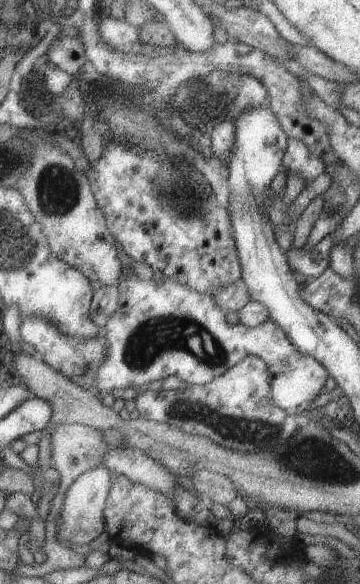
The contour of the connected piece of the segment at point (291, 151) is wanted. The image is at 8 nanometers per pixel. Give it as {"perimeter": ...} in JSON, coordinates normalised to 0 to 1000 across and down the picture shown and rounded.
{"perimeter":[[[800,236],[794,240],[794,257],[789,257],[789,271],[783,271],[783,284],[794,288],[794,298],[806,291],[833,295],[833,301],[844,301],[850,312],[867,312],[878,301],[906,295],[900,277],[872,267],[844,243],[833,243],[828,236]]]}

